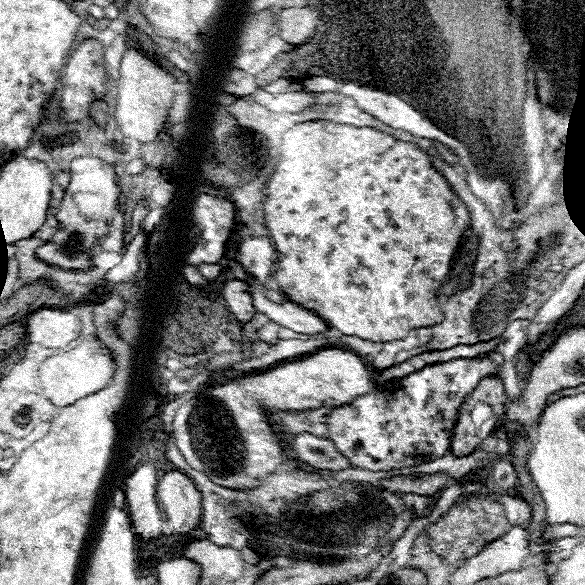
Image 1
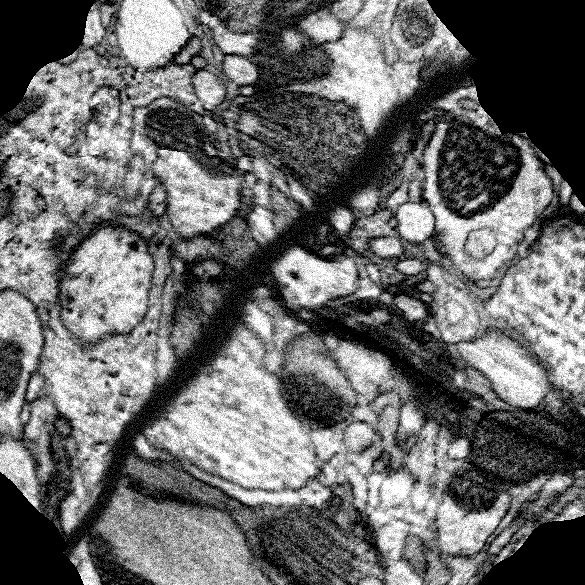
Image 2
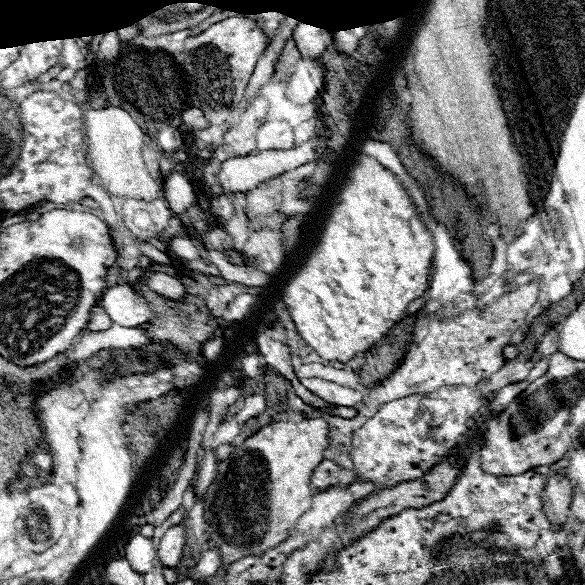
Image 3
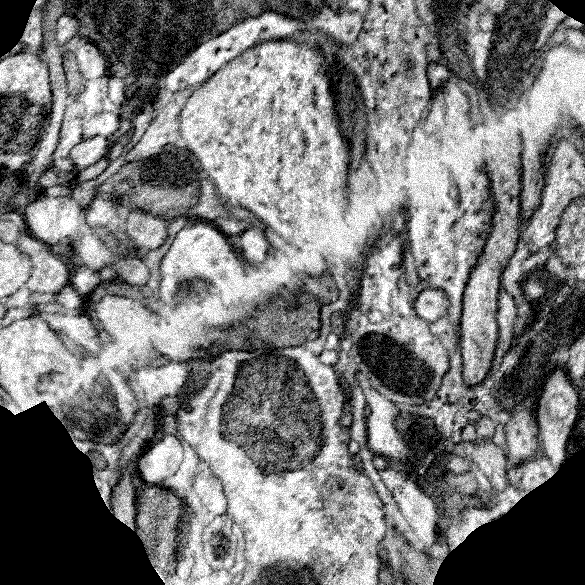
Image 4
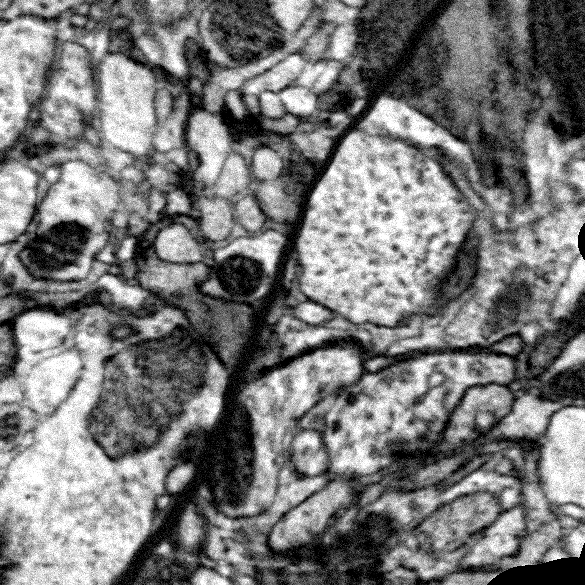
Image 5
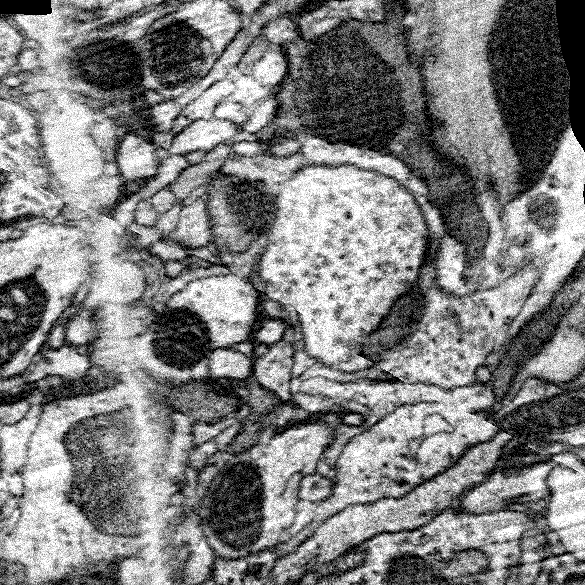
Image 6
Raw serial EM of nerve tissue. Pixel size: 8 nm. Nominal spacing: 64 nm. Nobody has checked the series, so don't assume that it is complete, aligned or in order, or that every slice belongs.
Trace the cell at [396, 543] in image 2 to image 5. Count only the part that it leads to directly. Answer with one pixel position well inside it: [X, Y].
[342, 48]

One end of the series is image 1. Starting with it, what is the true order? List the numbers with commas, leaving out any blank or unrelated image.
1, 5, 4, 6, 3, 2

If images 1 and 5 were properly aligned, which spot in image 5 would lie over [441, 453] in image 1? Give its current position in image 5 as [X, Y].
[435, 446]

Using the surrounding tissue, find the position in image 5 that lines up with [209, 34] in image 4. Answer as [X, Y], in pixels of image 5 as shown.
[409, 103]

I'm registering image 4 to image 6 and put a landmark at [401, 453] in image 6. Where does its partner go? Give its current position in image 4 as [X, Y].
[447, 211]

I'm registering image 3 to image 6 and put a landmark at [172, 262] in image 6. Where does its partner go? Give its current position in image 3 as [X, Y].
[214, 276]

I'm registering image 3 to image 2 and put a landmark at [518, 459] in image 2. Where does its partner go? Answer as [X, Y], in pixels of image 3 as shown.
[158, 71]

